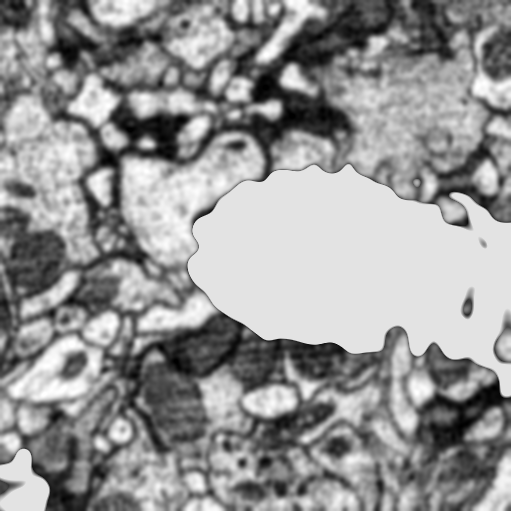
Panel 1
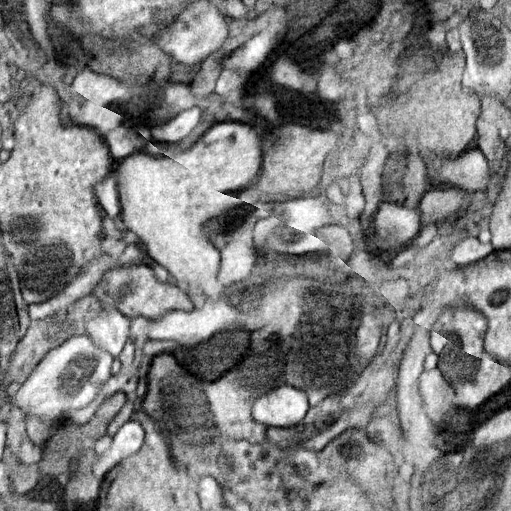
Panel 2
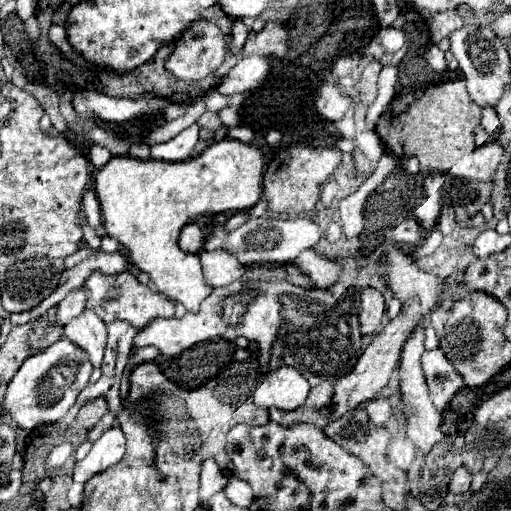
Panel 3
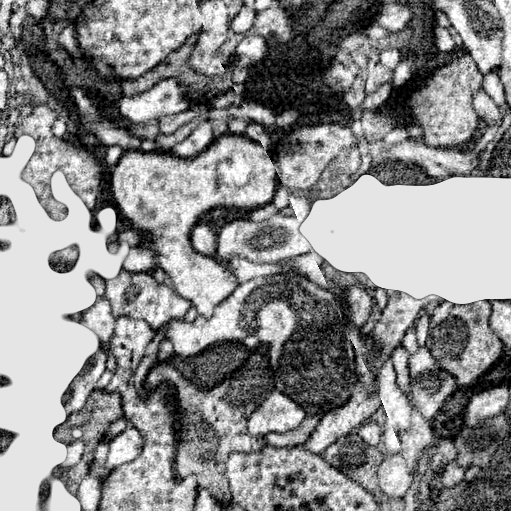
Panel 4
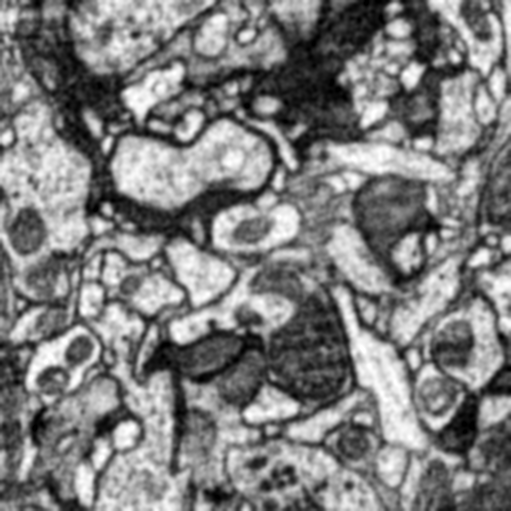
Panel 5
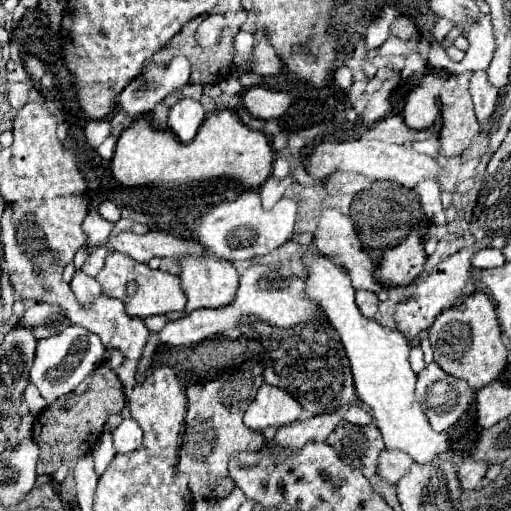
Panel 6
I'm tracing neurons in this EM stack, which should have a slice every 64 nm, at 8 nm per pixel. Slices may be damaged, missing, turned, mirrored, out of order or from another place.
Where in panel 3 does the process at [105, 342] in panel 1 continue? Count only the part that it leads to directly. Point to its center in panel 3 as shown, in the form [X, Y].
[87, 331]

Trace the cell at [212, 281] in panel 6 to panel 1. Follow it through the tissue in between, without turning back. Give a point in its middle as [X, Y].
[158, 198]

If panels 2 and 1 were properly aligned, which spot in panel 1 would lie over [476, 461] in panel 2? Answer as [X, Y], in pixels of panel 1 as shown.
[467, 455]

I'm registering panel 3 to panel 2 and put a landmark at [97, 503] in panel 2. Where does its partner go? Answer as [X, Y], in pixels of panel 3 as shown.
[78, 510]

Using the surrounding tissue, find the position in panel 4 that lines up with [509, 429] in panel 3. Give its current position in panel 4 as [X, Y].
[495, 431]

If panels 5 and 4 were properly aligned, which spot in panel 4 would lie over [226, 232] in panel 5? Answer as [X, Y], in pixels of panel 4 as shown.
[230, 243]

